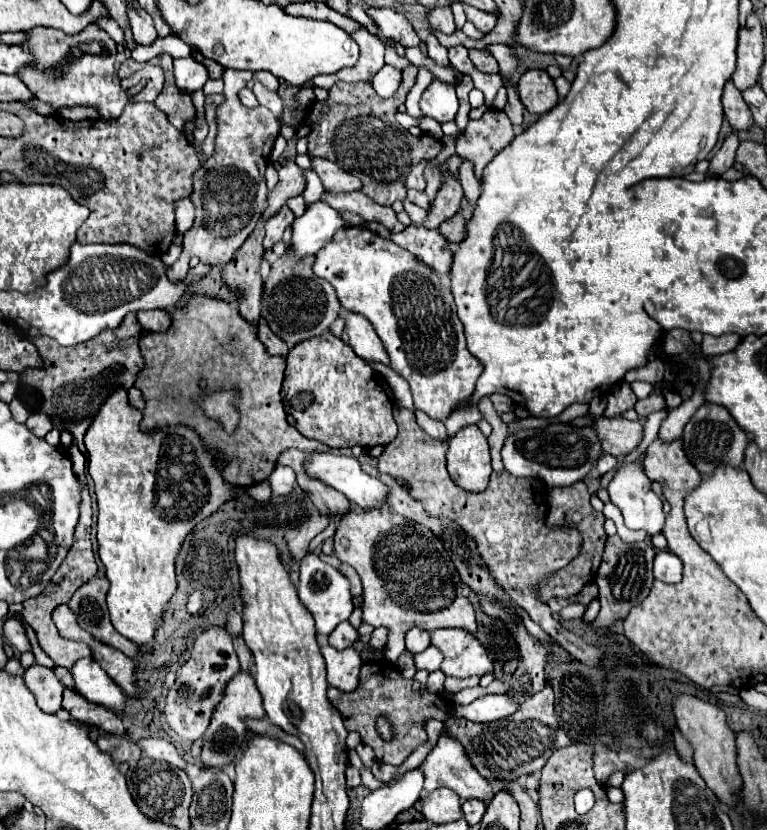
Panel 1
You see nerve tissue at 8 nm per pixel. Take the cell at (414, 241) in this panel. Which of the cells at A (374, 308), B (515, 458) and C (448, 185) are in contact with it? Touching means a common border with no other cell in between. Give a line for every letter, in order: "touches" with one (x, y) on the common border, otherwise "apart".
A: touches (414, 255)
B: apart
C: touches (429, 228)

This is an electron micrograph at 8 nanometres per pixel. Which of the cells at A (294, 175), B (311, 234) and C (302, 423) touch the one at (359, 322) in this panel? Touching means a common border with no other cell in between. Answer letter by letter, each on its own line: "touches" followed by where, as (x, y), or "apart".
A: apart
B: apart
C: touches (355, 353)

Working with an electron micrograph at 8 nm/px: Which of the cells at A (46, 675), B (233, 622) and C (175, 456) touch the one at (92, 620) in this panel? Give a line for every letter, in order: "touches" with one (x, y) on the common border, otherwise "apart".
A: apart
B: apart
C: touches (109, 616)

